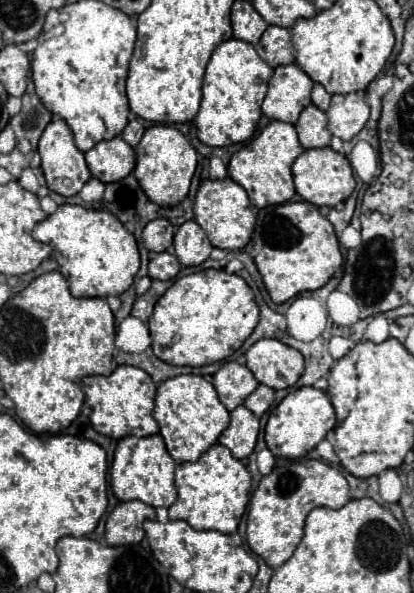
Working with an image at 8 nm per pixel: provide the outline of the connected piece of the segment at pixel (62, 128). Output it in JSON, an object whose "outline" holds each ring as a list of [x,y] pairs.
{"outline":[[[53,119],[47,129],[43,131],[41,135],[41,141],[39,141],[39,155],[41,155],[41,161],[39,161],[39,155],[35,153],[33,155],[33,161],[31,161],[31,169],[39,169],[39,163],[41,163],[41,169],[43,169],[43,175],[45,175],[45,181],[47,181],[47,187],[59,195],[77,195],[83,185],[91,179],[91,173],[87,169],[87,163],[85,163],[85,157],[83,153],[75,147],[75,141],[73,141],[73,133],[69,129],[69,125],[63,121],[63,119]]]}

